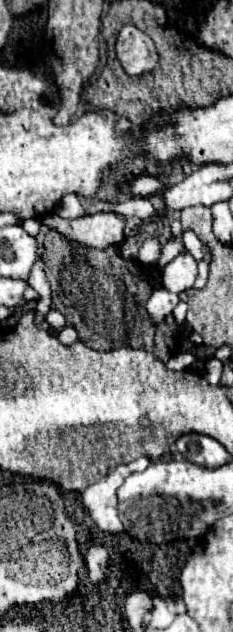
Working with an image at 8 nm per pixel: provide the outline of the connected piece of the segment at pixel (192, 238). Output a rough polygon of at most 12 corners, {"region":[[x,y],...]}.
{"region":[[184,233],[184,247],[196,261],[204,259],[202,241]]}

